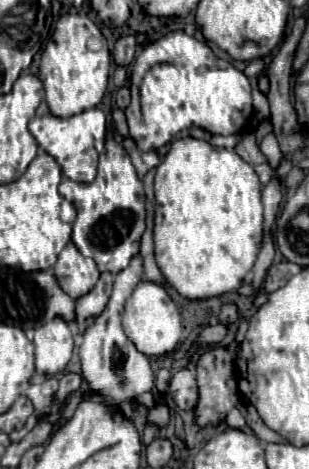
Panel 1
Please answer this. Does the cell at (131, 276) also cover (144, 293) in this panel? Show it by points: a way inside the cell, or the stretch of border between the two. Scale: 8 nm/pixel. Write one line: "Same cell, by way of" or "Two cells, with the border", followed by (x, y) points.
Two cells, with the border (144, 279), (142, 282), (139, 282), (139, 285), (125, 302), (121, 315), (122, 327), (127, 338), (133, 342), (139, 352), (150, 357)

